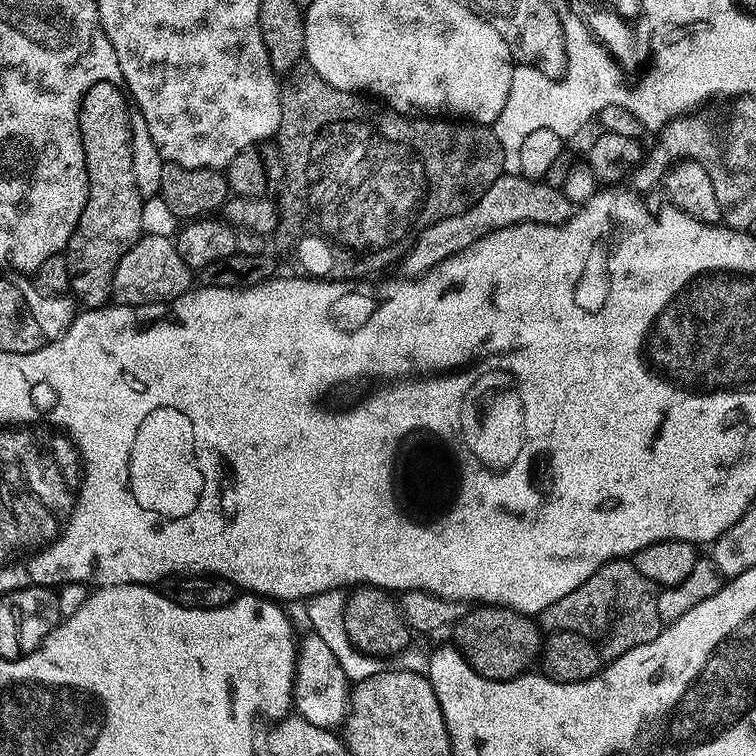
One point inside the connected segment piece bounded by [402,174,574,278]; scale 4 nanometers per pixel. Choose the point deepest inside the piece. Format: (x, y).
(512, 199)

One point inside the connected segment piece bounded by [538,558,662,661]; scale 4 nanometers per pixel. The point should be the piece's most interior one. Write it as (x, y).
(616, 609)

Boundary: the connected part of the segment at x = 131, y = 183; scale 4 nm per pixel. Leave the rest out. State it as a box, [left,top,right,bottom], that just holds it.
[66,82,144,309]

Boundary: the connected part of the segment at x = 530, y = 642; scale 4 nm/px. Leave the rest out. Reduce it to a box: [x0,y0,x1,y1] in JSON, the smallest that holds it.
[455,606,542,680]

